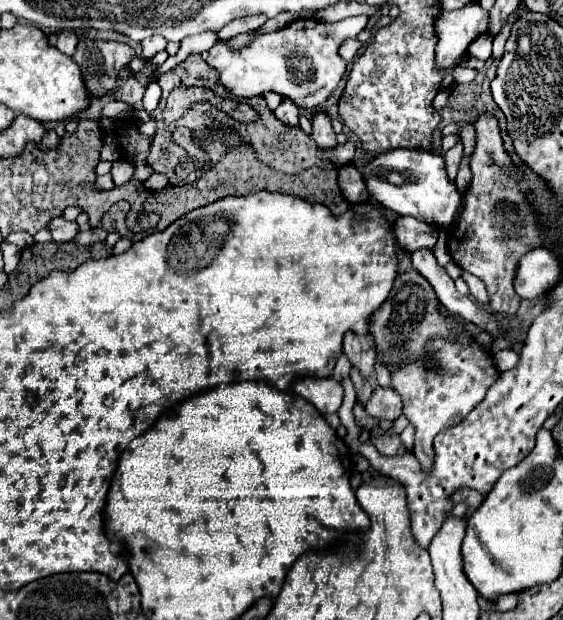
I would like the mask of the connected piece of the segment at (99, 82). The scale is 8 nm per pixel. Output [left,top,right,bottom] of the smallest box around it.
[73,40,135,98]

